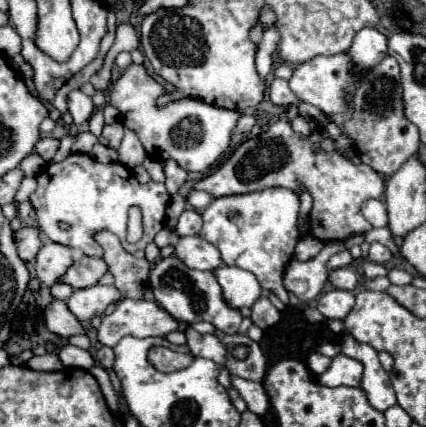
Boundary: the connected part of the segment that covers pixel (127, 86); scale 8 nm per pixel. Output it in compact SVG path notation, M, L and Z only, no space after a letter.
M129 65L113 85L113 91L109 93L109 105L119 109L121 123L139 137L151 159L173 159L185 171L207 171L227 151L239 113L207 105L199 99L181 99L159 109L155 101L161 93L165 93L165 89L161 89L161 85L147 75L143 65Z

